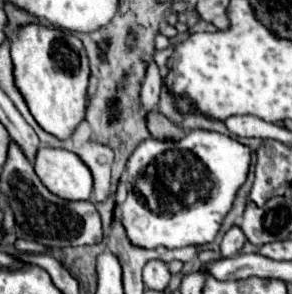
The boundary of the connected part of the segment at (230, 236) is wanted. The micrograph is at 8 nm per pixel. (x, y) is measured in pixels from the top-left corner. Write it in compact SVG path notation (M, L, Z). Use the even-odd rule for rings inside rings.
M231 227L231 229L225 233L223 241L221 241L221 255L219 255L219 257L225 259L225 257L237 255L237 253L241 251L241 247L243 247L245 241L247 241L247 239L245 239L243 231L241 231L239 227Z

